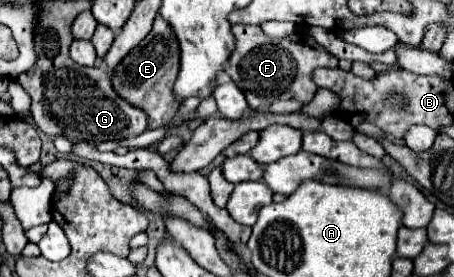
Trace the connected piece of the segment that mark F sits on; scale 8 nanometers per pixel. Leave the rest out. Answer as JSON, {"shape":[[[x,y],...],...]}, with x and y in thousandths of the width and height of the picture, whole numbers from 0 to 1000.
{"shape":[[[515,90],[511,119],[520,162],[493,256],[533,321],[555,394],[590,386],[612,357],[652,357],[665,372],[683,372],[700,321],[687,292],[687,256],[700,242],[744,242],[744,213],[678,126],[595,141],[577,119],[573,97],[559,90]]]}

